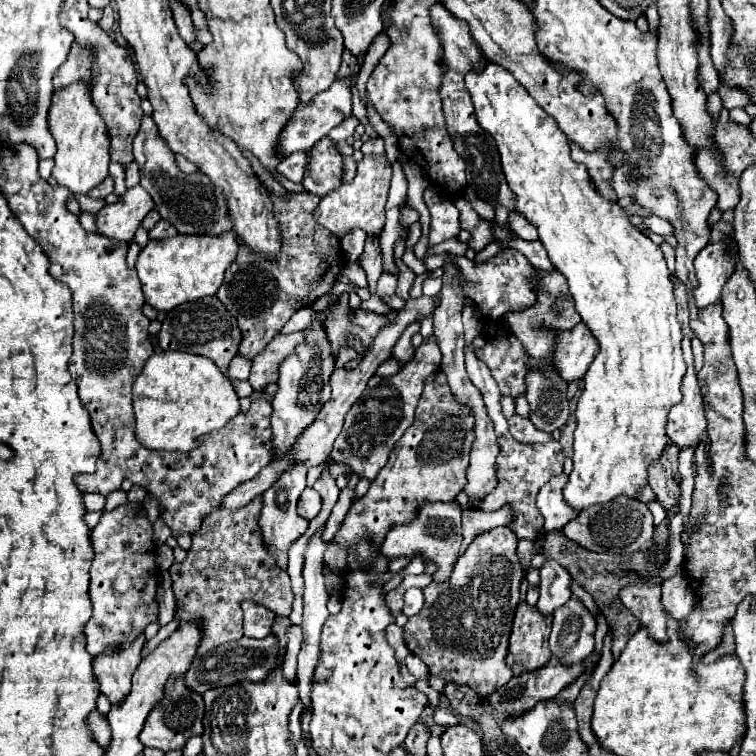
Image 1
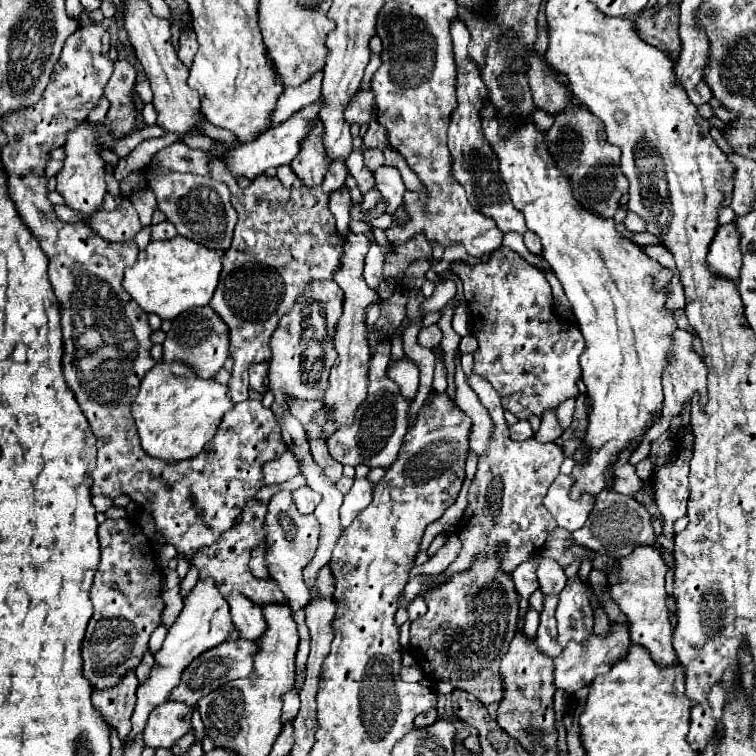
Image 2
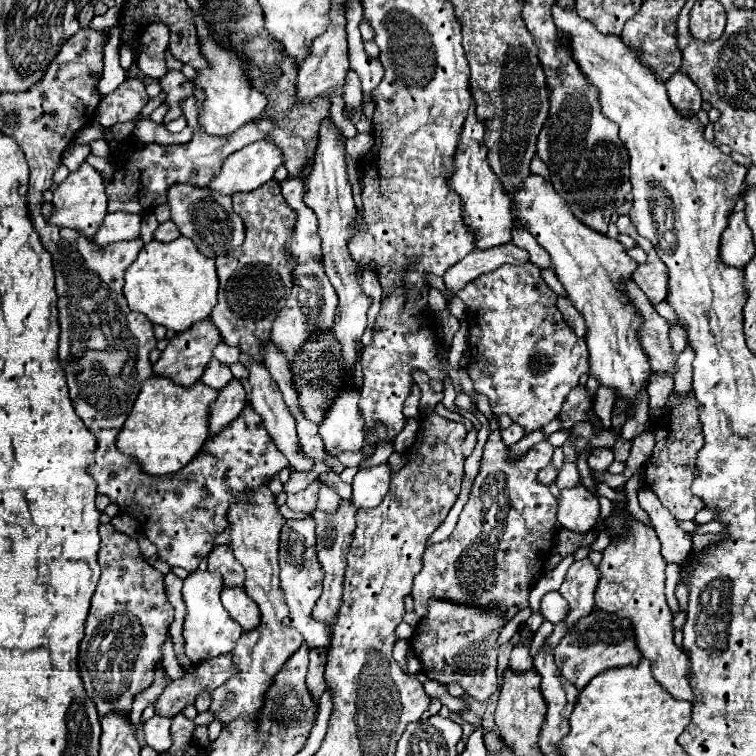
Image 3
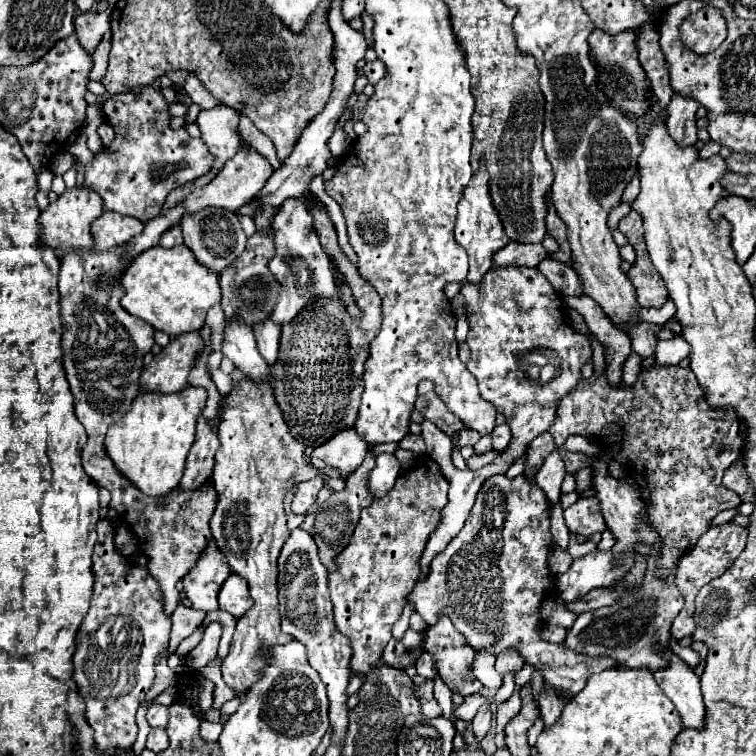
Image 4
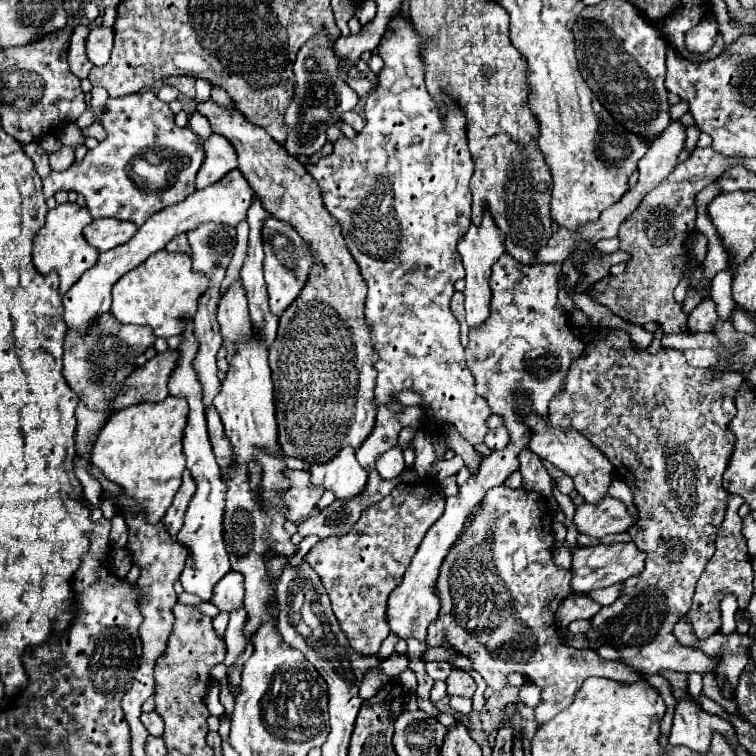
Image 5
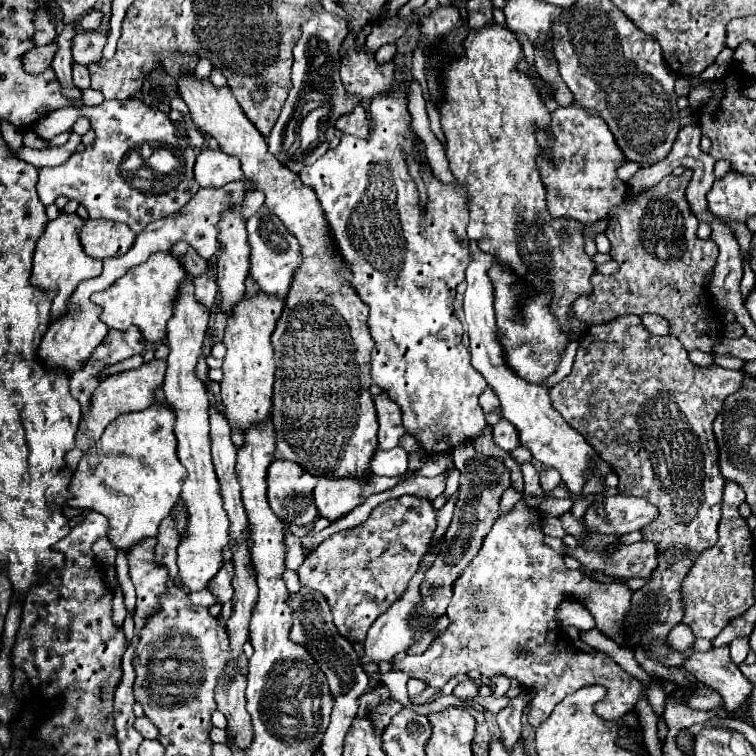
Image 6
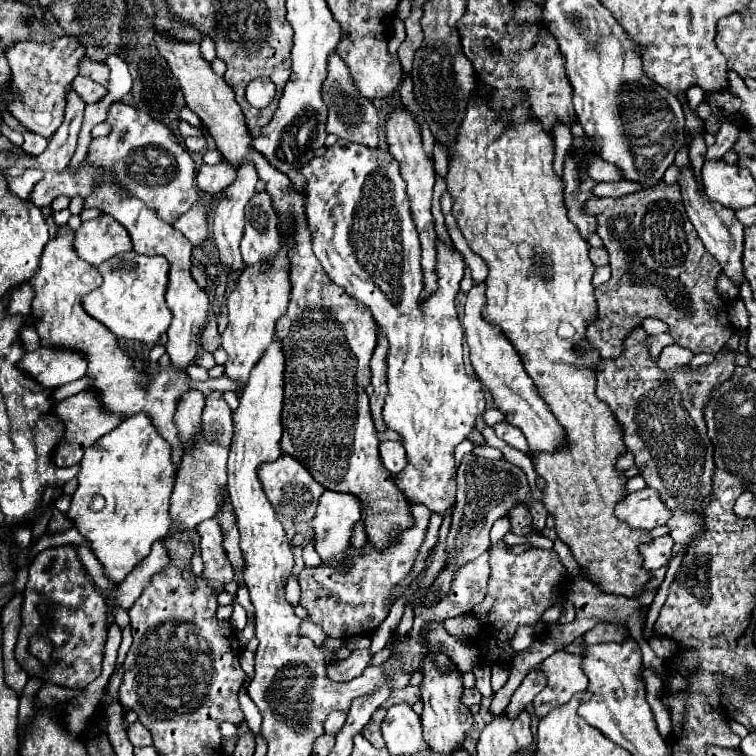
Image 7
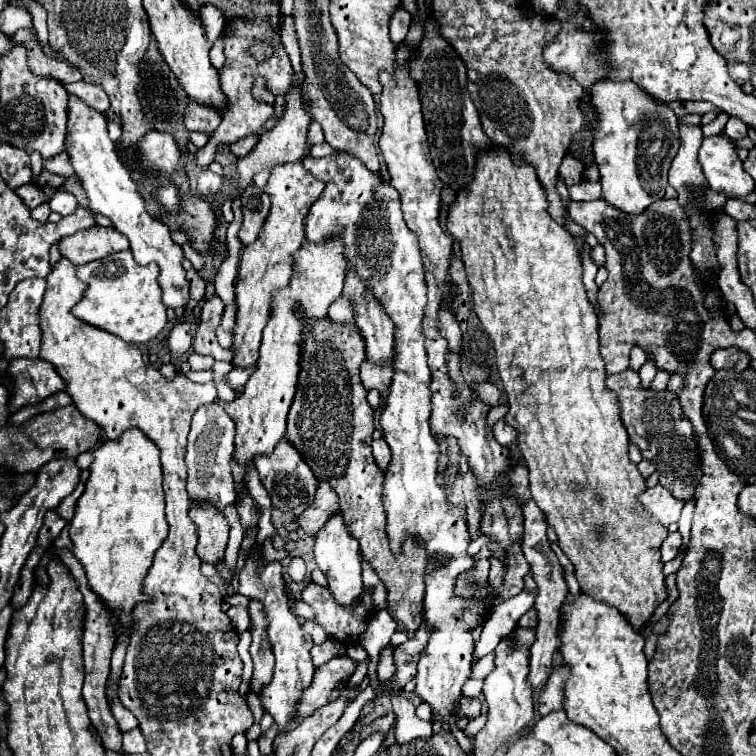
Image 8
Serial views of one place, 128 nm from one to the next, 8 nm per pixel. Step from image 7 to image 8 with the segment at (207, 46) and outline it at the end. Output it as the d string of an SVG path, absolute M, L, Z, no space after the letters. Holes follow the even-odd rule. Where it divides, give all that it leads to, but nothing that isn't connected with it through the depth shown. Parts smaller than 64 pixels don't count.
M204 6L200 10L200 20L202 20L202 26L204 26L208 42L216 44L216 40L220 38L222 30L224 30L224 16L214 6Z

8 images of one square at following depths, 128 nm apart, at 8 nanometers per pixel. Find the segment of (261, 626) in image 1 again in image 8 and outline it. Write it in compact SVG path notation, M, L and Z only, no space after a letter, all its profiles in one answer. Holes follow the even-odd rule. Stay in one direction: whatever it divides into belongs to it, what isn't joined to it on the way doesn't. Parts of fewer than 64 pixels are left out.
M192 506L190 520L198 526L198 556L202 562L218 566L224 560L228 542L228 520L212 506Z

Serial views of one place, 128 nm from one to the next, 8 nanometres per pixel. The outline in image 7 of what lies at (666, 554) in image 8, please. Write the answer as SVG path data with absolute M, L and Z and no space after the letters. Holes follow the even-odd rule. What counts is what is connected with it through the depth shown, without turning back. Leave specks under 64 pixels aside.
M662 536L662 538L654 538L652 542L648 544L642 544L638 550L640 550L640 556L642 556L642 568L644 570L656 570L656 568L662 568L668 564L668 558L670 558L670 552L672 552L672 538L668 536Z

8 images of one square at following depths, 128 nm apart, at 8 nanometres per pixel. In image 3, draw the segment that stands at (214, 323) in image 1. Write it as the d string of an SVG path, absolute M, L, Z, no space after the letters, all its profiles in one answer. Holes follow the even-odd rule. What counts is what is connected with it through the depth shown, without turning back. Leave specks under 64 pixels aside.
M206 318L206 320L200 320L200 322L194 322L190 328L186 328L184 332L178 332L174 338L170 338L166 350L162 352L160 360L154 364L154 374L164 374L164 376L170 376L176 384L186 384L186 386L192 386L196 384L206 366L210 364L212 360L212 350L222 342L222 336L220 336L220 330L216 328L216 324Z

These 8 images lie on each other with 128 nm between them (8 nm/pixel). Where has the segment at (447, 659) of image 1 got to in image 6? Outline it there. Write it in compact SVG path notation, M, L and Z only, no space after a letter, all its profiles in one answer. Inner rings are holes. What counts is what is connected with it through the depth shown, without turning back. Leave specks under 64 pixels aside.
M460 682L456 688L454 688L454 692L452 692L460 702L468 702L468 700L472 700L476 694L478 694L478 688L476 686L466 686L464 682Z

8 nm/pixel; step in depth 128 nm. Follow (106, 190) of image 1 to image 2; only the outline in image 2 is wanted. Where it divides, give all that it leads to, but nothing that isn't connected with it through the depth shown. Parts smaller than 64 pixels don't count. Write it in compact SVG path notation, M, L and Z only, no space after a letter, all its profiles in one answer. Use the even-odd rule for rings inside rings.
M166 133L164 136L158 138L144 140L130 153L130 155L128 155L128 157L120 159L118 166L114 168L112 178L122 180L122 178L125 178L133 170L145 169L150 164L155 153L181 139L182 138L177 134Z

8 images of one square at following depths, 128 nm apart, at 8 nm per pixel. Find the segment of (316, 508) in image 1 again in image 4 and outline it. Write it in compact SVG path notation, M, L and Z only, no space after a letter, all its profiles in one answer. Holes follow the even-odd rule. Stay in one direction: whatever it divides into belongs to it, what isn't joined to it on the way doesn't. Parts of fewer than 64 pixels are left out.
M312 478L308 482L300 482L298 490L294 494L294 500L292 500L292 512L296 512L296 514L308 512L310 506L316 502L320 488L322 488L322 478Z

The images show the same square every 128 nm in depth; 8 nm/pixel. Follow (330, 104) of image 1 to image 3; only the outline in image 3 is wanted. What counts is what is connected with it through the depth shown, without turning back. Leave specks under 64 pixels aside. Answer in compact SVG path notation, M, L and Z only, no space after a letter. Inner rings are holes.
M268 140L248 144L224 160L222 170L210 182L210 188L228 196L256 190L274 176L274 170L280 164L284 164L284 154L276 144Z

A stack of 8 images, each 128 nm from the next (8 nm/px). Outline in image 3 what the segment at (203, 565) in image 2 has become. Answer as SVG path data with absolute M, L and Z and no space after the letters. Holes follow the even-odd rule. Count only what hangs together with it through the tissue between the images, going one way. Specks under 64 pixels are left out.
M228 544L212 548L212 552L208 554L208 570L228 576L228 580L224 580L224 586L244 588L244 566L234 558Z

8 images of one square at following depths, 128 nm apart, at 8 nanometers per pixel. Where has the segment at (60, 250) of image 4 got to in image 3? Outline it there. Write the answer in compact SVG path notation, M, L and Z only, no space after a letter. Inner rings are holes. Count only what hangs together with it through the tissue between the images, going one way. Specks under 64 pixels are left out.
M82 162L78 170L70 172L68 178L56 186L52 204L54 204L54 212L50 216L52 224L66 226L66 228L78 228L84 236L92 238L100 222L106 216L106 194L104 194L104 180L100 172L92 168L88 162Z

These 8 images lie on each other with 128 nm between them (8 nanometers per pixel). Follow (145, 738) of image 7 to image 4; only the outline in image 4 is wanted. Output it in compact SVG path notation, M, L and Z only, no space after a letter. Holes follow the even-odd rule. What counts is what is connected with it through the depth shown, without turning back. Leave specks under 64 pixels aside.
M152 704L148 708L148 714L146 714L146 720L150 726L166 726L168 724L168 706L162 706L162 704Z

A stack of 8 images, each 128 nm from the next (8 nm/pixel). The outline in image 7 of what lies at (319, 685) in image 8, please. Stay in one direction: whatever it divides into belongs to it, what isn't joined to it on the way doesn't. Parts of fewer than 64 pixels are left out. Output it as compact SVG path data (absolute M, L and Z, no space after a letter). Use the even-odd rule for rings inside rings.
M370 648L354 650L344 662L338 662L338 666L336 664L328 666L328 678L332 678L334 682L348 682L348 680L360 676L372 658L374 658L374 654L370 652Z

